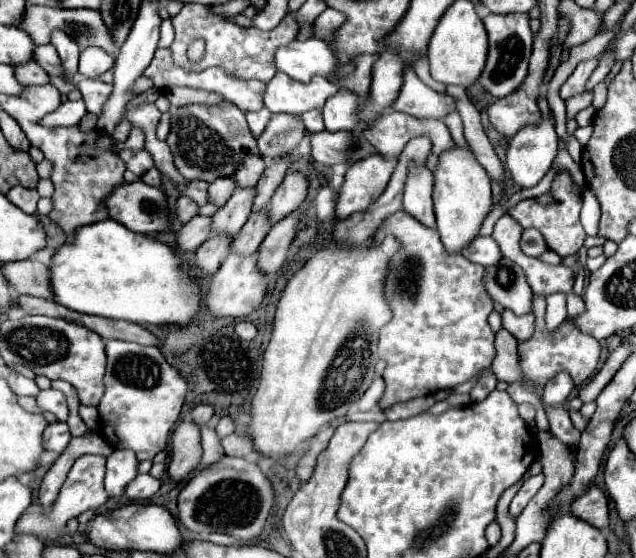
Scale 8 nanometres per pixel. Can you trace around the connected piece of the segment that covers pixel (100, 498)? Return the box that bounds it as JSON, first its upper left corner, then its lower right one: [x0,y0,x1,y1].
[16,455,108,541]

